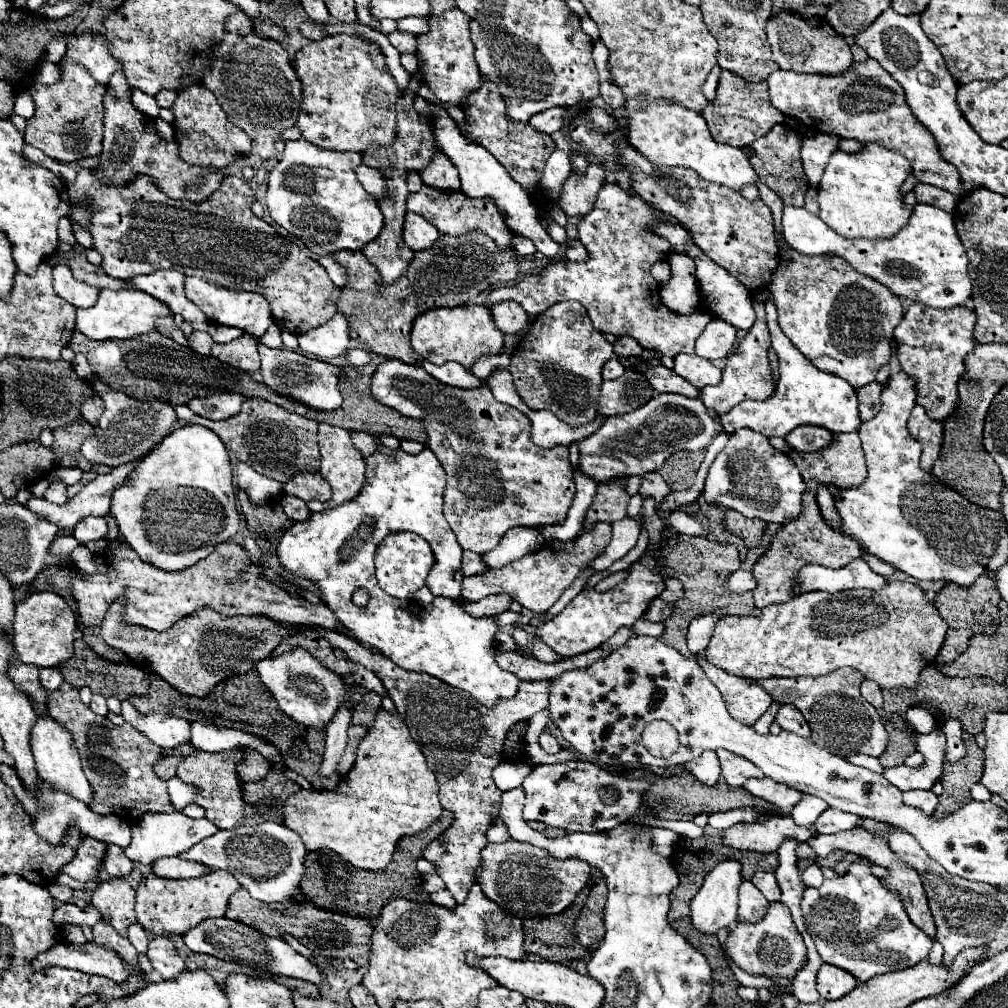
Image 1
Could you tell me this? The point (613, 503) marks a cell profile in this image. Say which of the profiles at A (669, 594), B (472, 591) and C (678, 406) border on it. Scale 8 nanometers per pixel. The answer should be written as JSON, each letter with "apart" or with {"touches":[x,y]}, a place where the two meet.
{"A":"apart","B":{"touches":[596,522]},"C":{"touches":[612,479]}}

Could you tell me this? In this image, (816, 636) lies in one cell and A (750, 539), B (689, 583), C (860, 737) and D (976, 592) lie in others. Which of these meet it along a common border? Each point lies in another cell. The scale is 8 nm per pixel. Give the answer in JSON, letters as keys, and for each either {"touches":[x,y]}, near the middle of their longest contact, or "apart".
{"A":"apart","B":{"touches":[743,616]},"C":{"touches":[812,676]},"D":{"touches":[945,633]}}

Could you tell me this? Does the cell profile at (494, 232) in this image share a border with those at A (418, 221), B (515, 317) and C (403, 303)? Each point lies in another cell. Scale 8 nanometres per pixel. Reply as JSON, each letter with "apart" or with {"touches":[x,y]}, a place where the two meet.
{"A":{"touches":[426,219]},"B":"apart","C":{"touches":[488,237]}}

